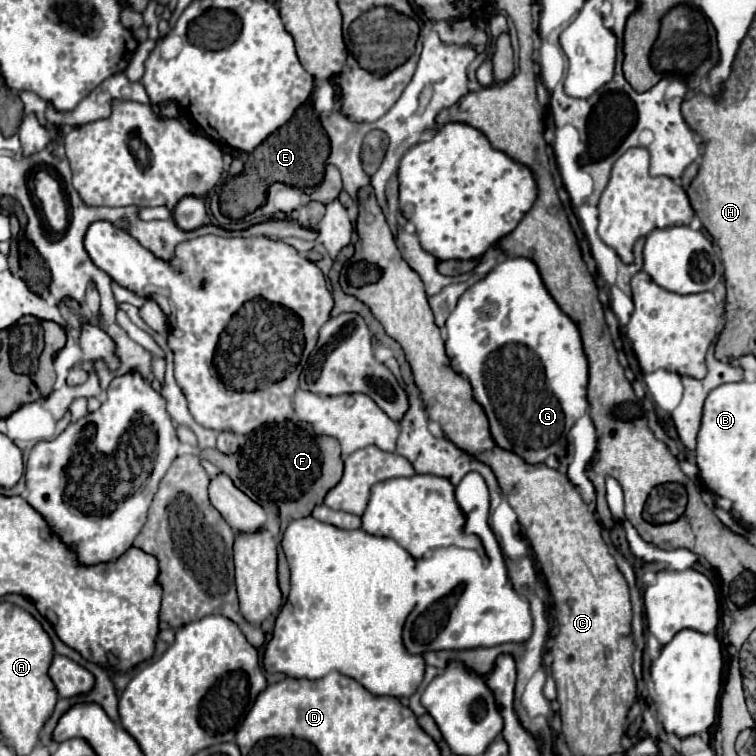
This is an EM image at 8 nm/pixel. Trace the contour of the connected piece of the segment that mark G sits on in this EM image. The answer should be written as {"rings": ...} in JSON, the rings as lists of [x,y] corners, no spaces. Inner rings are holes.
{"rings":[[[506,258],[492,268],[486,278],[470,286],[460,298],[456,308],[446,320],[445,349],[452,368],[466,376],[474,390],[474,400],[484,408],[490,420],[490,432],[494,442],[518,454],[528,464],[540,464],[550,454],[556,454],[566,442],[572,424],[586,414],[588,400],[588,360],[582,350],[582,340],[576,324],[560,310],[554,298],[548,294],[538,268],[528,258]],[[494,300],[498,314],[490,320],[474,316],[480,304]]]}

